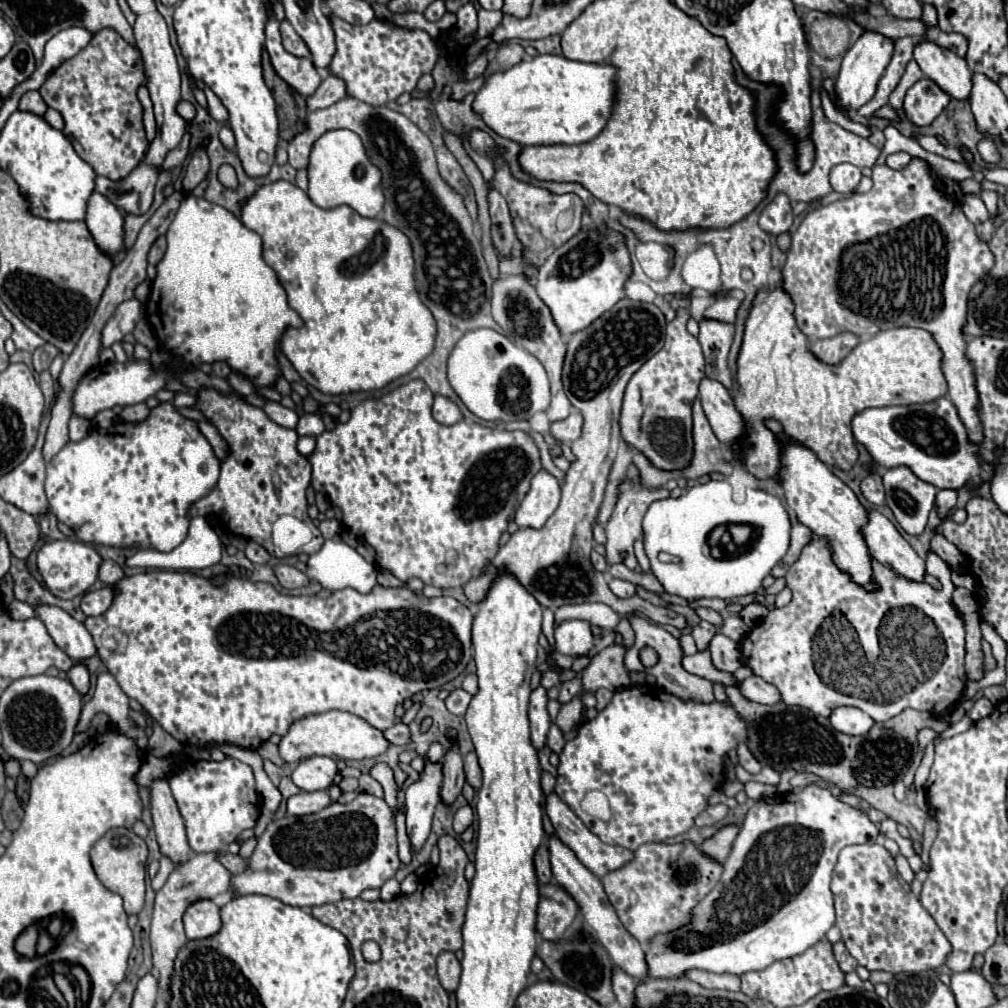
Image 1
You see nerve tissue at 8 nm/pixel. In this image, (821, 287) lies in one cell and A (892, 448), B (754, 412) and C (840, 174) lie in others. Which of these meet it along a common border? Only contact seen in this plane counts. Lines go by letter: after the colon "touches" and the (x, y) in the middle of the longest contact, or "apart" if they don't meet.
A: touches (962, 421)
B: touches (933, 341)
C: touches (846, 193)

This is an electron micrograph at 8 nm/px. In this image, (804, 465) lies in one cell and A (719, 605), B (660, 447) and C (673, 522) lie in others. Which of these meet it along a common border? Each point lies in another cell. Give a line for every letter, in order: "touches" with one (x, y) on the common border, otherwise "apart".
A: apart
B: apart
C: touches (789, 511)

